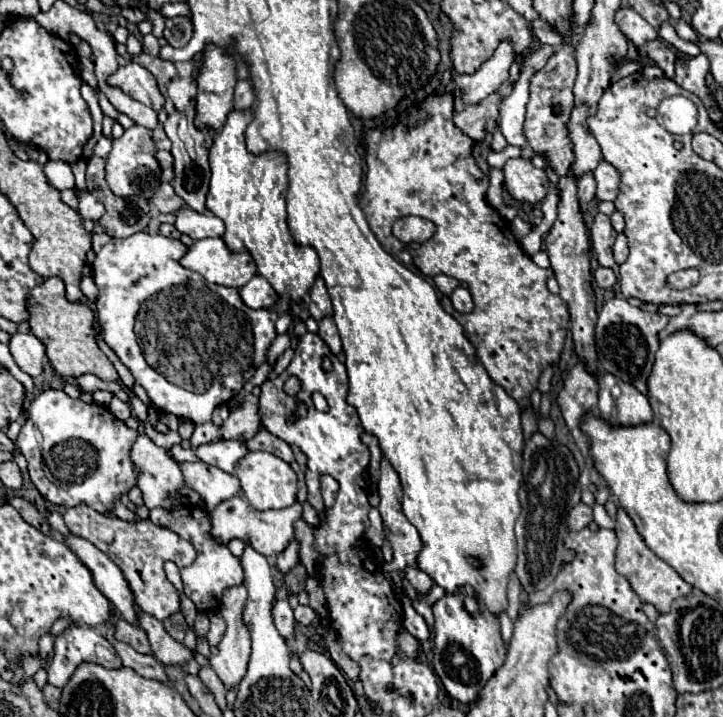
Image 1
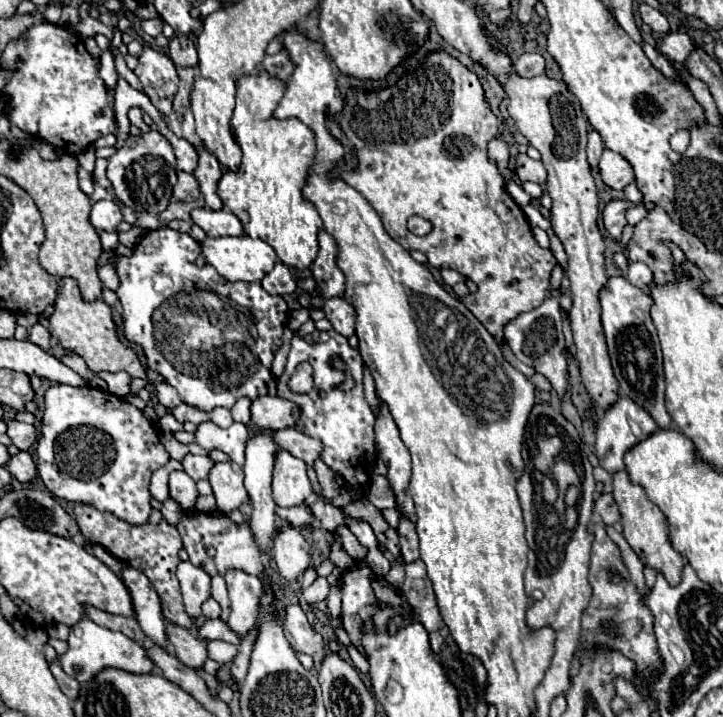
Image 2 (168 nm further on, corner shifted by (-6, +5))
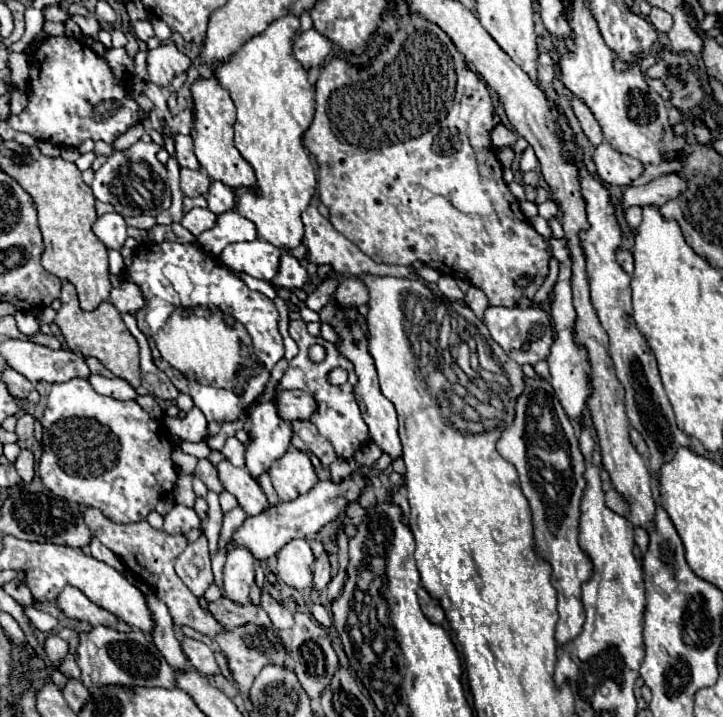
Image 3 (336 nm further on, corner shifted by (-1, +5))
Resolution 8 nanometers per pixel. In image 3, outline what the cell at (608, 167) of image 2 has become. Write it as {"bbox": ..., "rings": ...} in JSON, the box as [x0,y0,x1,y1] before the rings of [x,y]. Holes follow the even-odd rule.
{"bbox":[594,142,644,186],"rings":[[[602,142],[596,148],[594,162],[598,168],[598,176],[608,184],[630,186],[644,172],[644,164],[640,160],[616,152],[608,142]]]}

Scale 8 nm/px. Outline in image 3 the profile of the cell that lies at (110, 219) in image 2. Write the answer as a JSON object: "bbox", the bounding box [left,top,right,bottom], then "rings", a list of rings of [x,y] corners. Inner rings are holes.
{"bbox":[94,212,128,250],"rings":[[[116,212],[100,216],[94,222],[94,234],[100,238],[100,242],[106,248],[112,248],[112,250],[120,250],[124,246],[126,238],[128,238],[124,218],[120,214],[116,214]]]}

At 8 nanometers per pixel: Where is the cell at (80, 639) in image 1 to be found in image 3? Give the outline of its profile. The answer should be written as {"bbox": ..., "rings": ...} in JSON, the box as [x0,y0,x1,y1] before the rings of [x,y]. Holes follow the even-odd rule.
{"bbox":[76,626,176,688],"rings":[[[94,626],[90,632],[80,632],[76,664],[82,670],[82,684],[86,688],[100,688],[110,684],[128,686],[128,688],[136,688],[136,686],[174,688],[176,686],[176,670],[156,650],[152,638],[140,630],[122,634],[106,626]]]}

